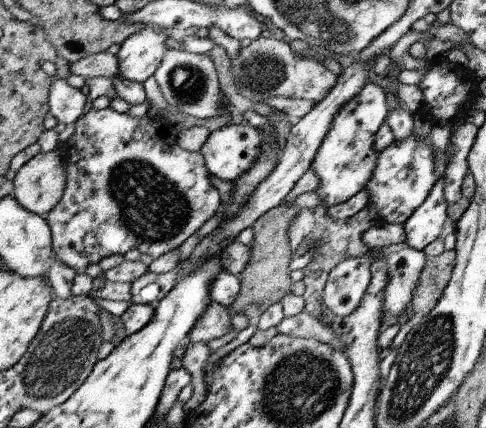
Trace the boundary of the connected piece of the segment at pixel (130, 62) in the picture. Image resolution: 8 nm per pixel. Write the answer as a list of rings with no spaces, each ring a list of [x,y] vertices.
[[[150,28],[121,43],[117,53],[118,75],[125,81],[142,83],[154,75],[166,52],[166,34]]]

